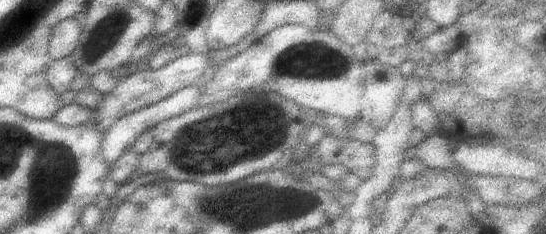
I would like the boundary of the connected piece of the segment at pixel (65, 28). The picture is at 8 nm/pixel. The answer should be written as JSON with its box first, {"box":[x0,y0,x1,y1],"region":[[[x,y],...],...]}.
{"box":[47,17,82,61],"region":[[[73,17],[59,21],[52,31],[47,43],[47,52],[51,61],[69,56],[78,41],[82,23],[78,23]]]}

